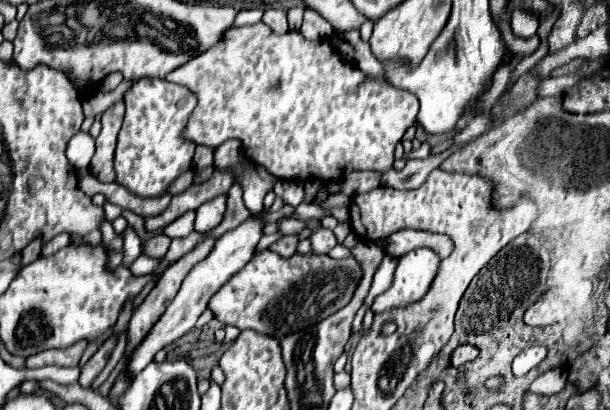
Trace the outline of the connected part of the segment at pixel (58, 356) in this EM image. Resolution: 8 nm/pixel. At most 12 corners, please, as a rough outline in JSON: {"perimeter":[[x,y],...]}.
{"perimeter":[[86,340],[26,358],[26,368],[78,366]]}

